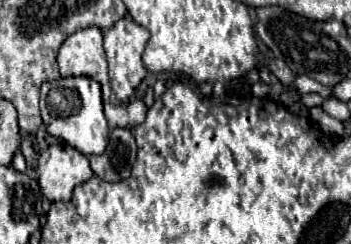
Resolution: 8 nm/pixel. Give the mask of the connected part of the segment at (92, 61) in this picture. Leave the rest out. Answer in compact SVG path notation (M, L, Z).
M87 27L67 37L59 49L57 63L59 63L61 77L85 75L85 77L93 77L95 81L99 81L103 89L103 99L111 101L113 91L109 89L107 59L103 51L101 29Z

